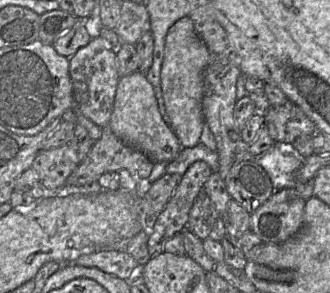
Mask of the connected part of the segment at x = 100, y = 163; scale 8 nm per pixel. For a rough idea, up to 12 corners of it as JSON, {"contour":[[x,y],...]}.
{"contour":[[102,127],[65,184],[83,186],[126,169],[149,177],[154,162]]}

